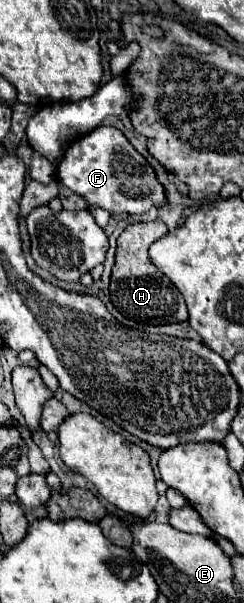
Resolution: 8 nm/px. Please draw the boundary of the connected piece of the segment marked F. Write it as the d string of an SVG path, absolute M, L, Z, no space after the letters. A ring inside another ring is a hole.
M97 127L91 133L75 139L57 167L57 183L83 197L91 207L101 207L111 215L141 215L151 207L167 205L165 187L157 181L147 159L127 141L117 127Z

